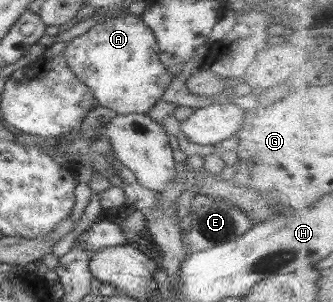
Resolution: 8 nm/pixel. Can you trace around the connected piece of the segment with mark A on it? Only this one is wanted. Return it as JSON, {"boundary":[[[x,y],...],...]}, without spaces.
{"boundary":[[[119,16],[69,41],[63,56],[73,74],[94,92],[97,104],[117,115],[130,115],[147,114],[173,80],[159,59],[161,52],[154,32],[140,16]]]}

